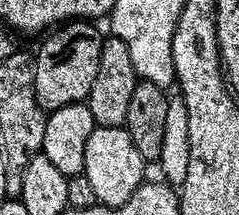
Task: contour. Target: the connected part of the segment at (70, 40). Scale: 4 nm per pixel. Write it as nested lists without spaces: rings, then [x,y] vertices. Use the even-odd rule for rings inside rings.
[[[73,20],[60,28],[54,29],[49,39],[35,50],[33,71],[35,72],[35,96],[45,111],[58,110],[67,104],[85,102],[91,92],[91,84],[95,84],[95,76],[99,72],[99,56],[101,55],[102,32],[96,30],[89,20]]]

